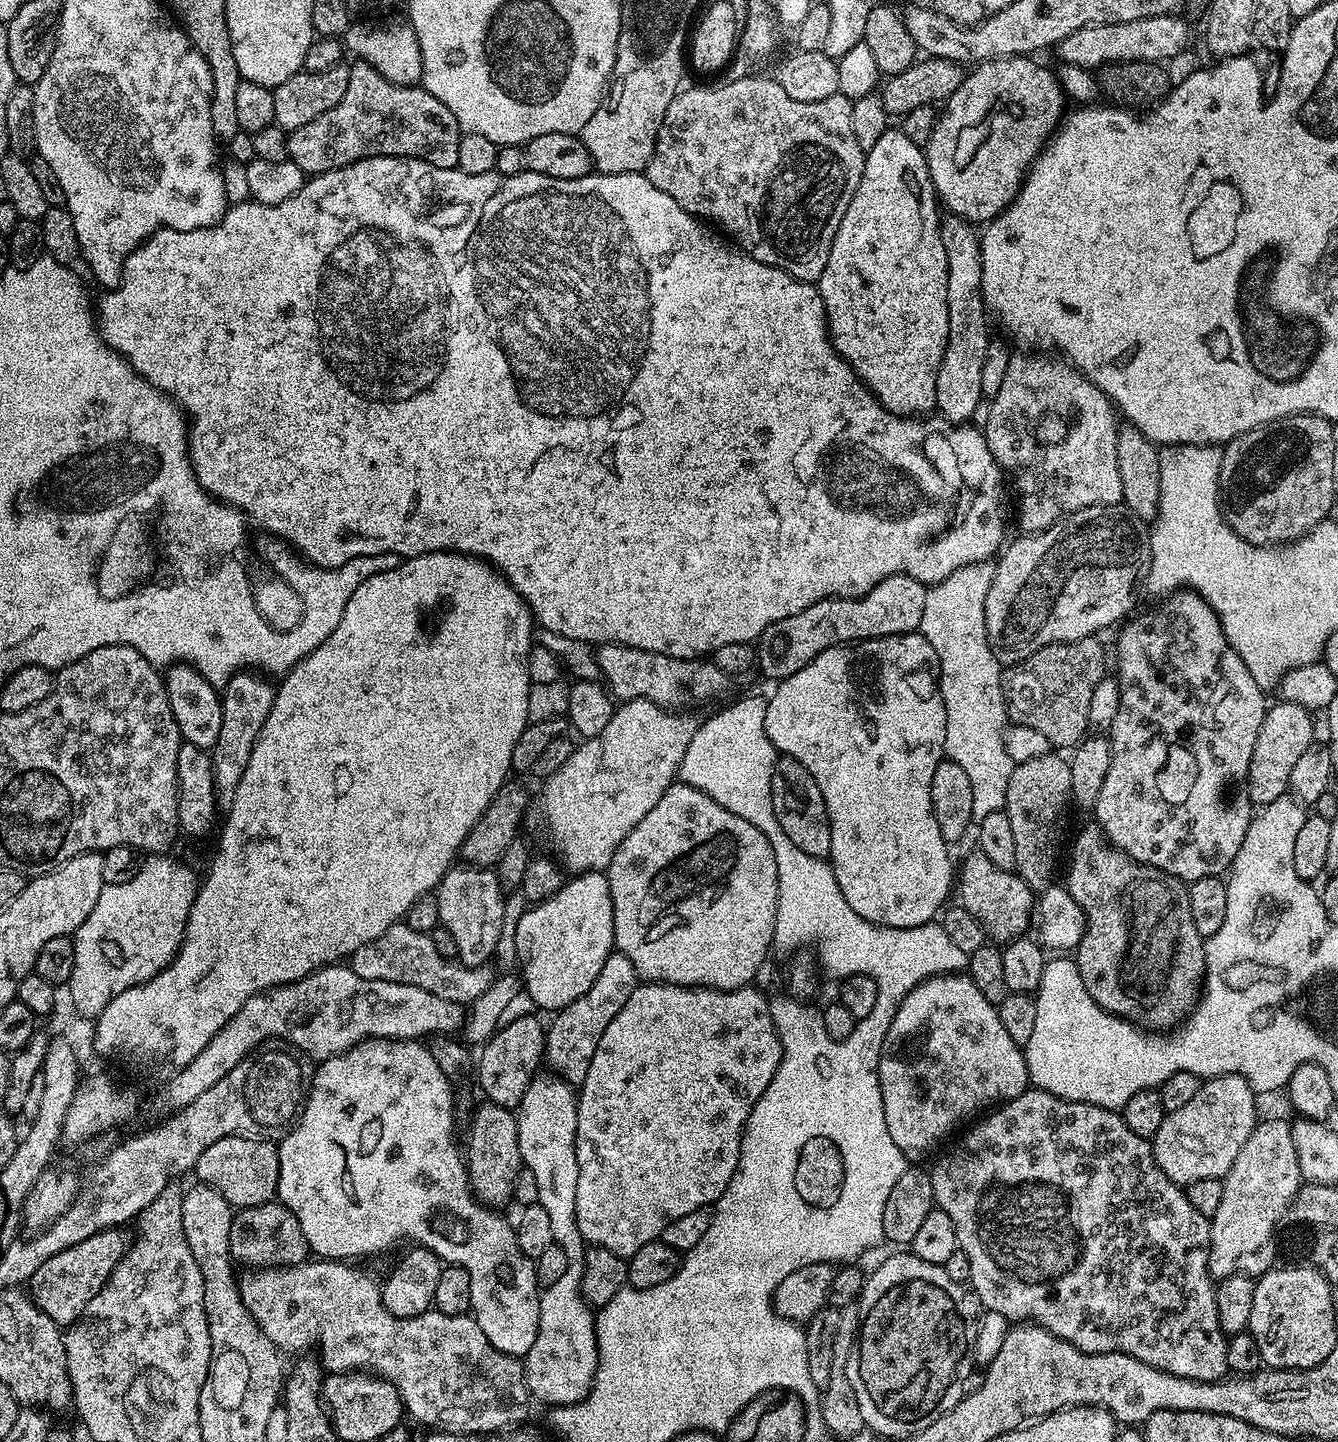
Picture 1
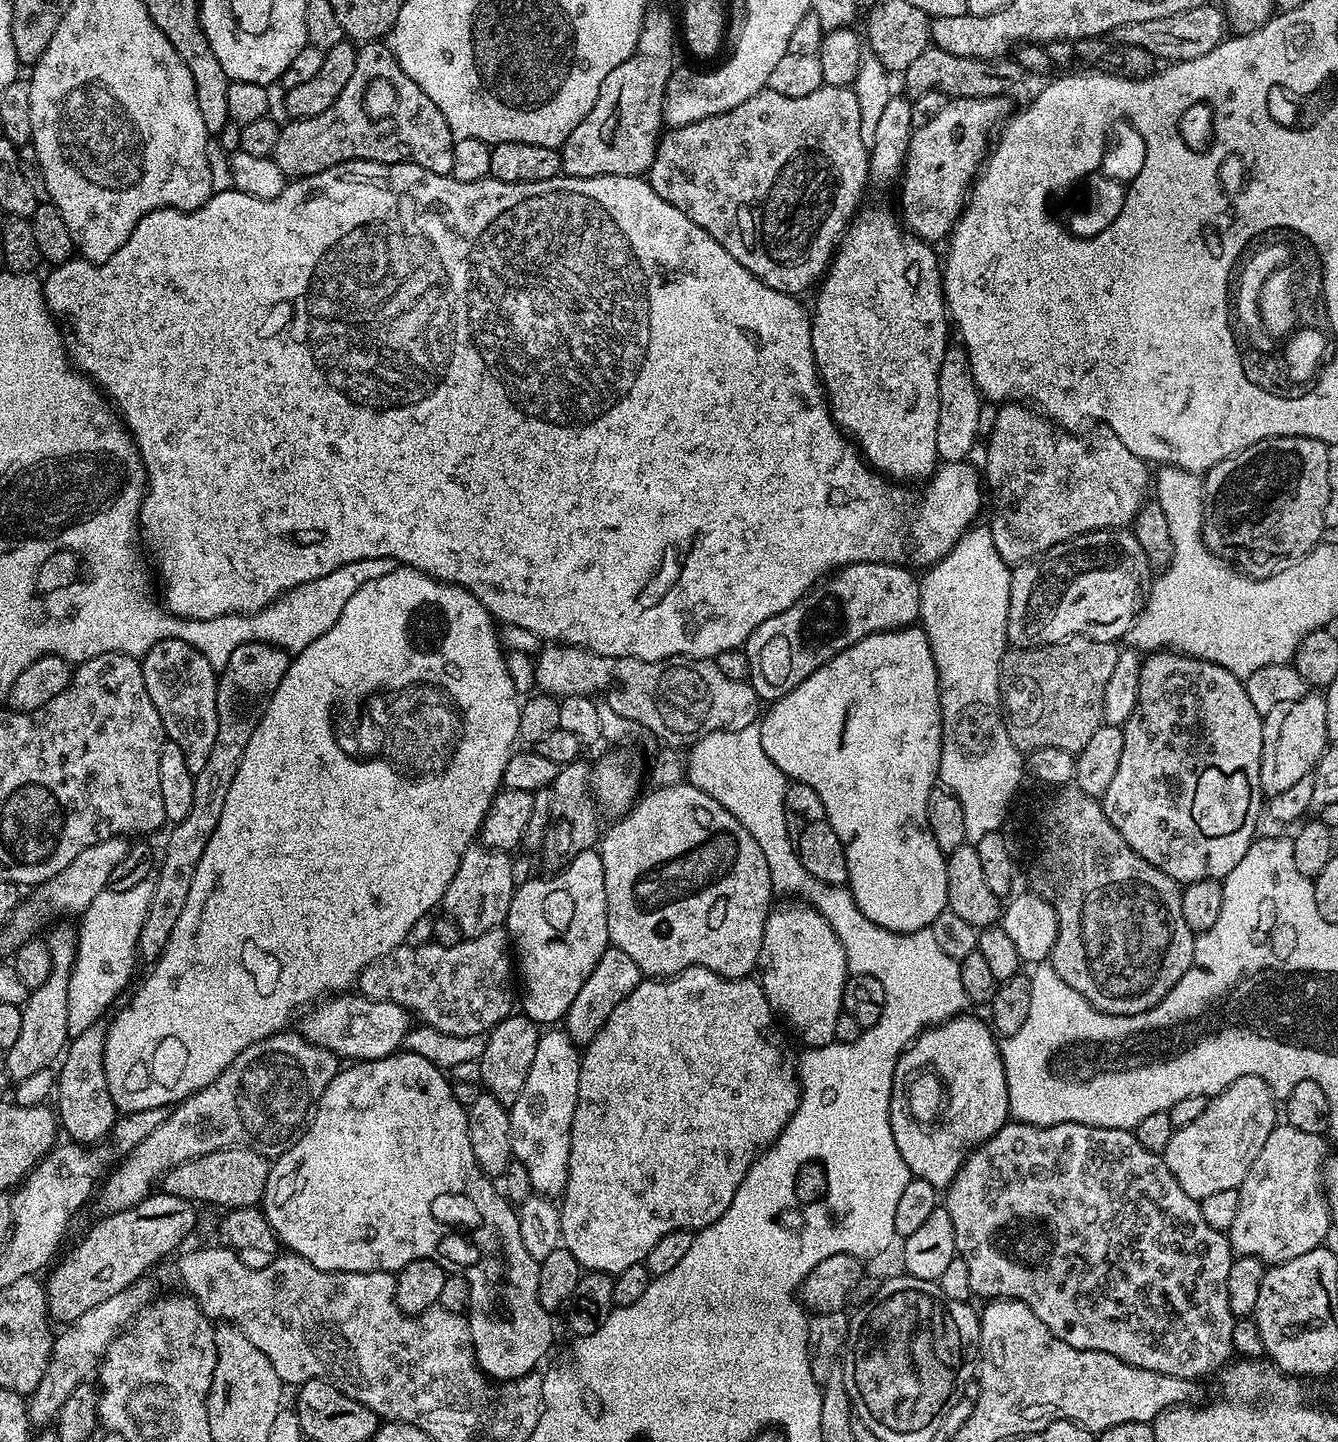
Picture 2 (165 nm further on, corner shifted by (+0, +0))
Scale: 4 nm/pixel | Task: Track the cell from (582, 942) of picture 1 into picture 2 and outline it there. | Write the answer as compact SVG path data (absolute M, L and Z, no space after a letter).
M593 850L578 854L573 860L567 861L559 869L557 876L552 876L549 880L532 880L528 878L523 881L524 884L515 889L512 893L512 901L510 902L510 910L506 921L506 931L510 937L511 943L514 945L514 956L520 959L520 976L524 979L524 1008L523 1015L529 1016L532 1021L541 1026L552 1026L555 1022L563 1021L564 1015L570 1010L570 1002L574 1002L574 998L578 994L578 990L582 990L582 985L586 982L586 978L590 978L590 974L594 974L594 966L598 966L598 958L602 958L602 954L610 946L608 939L608 907L606 906L606 882L604 881L604 871L602 870L602 858L599 851Z

